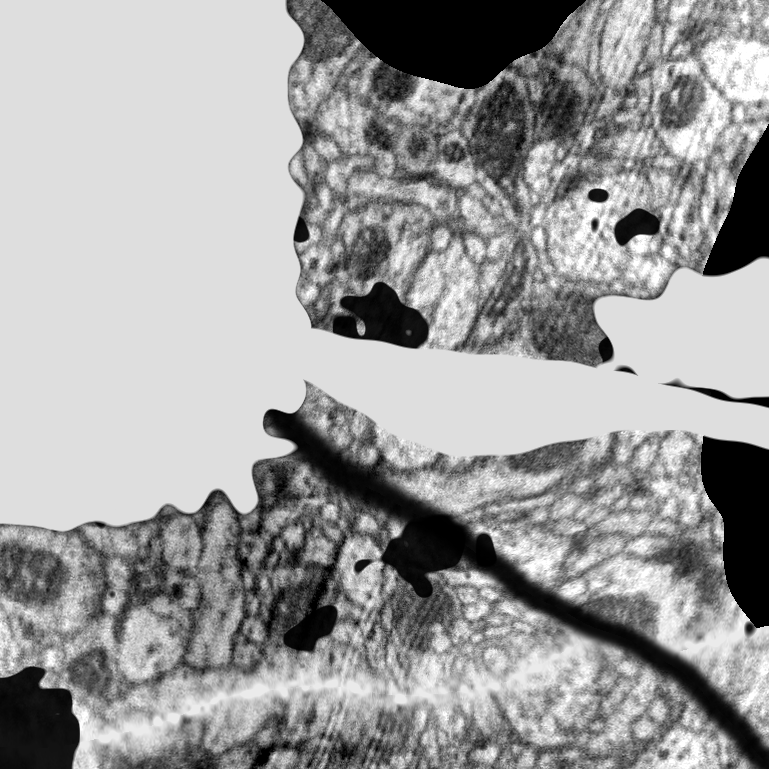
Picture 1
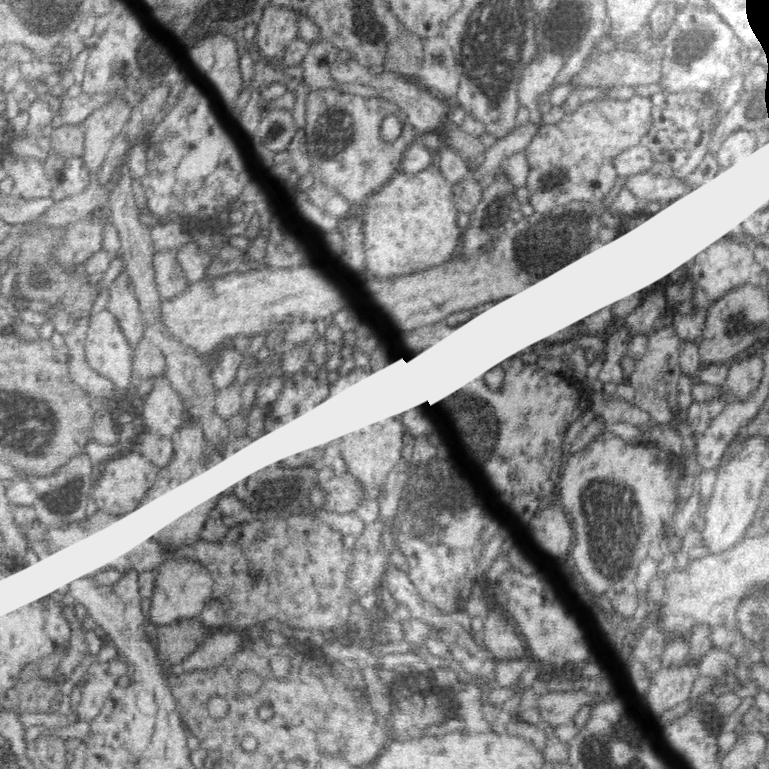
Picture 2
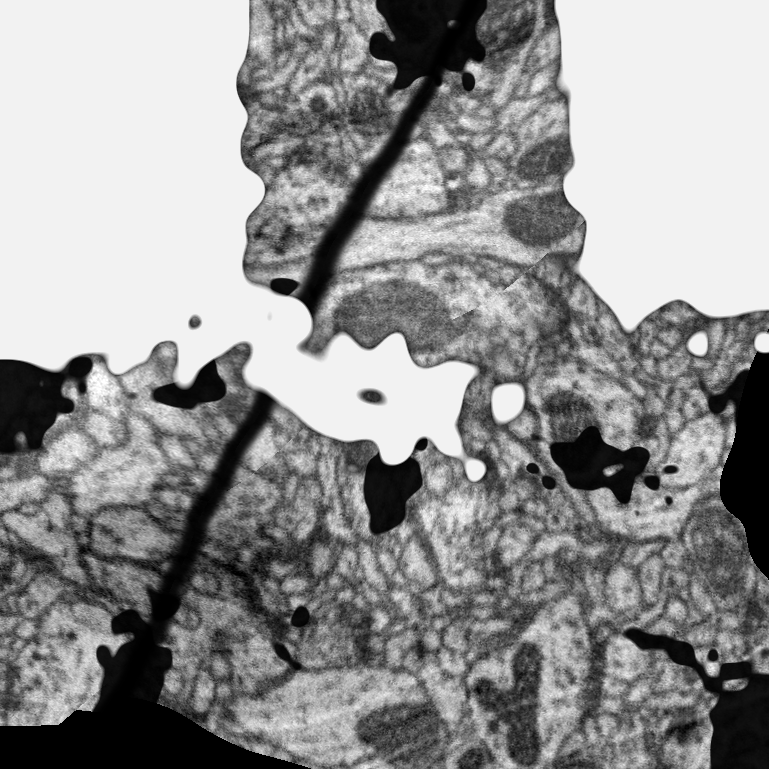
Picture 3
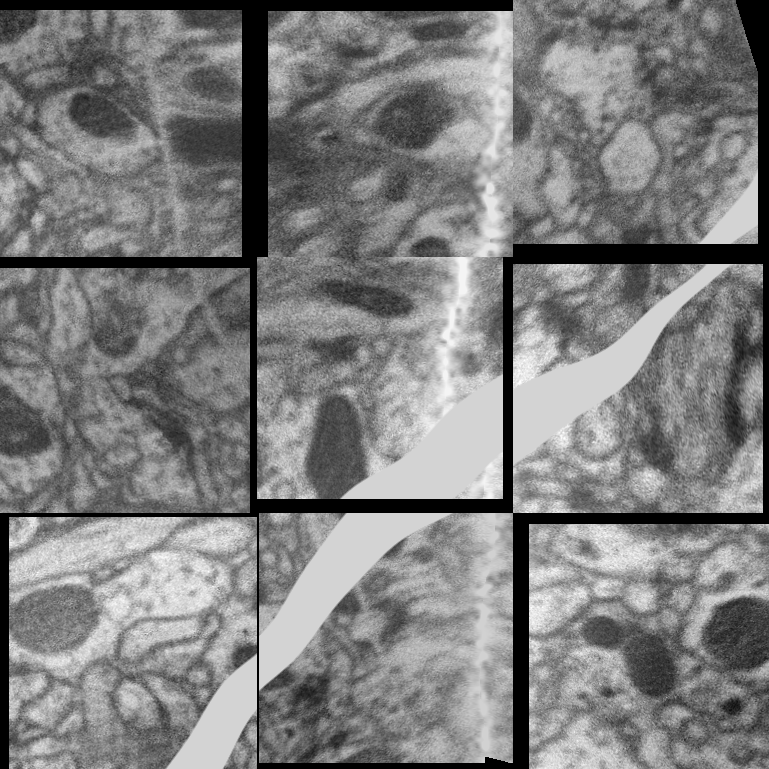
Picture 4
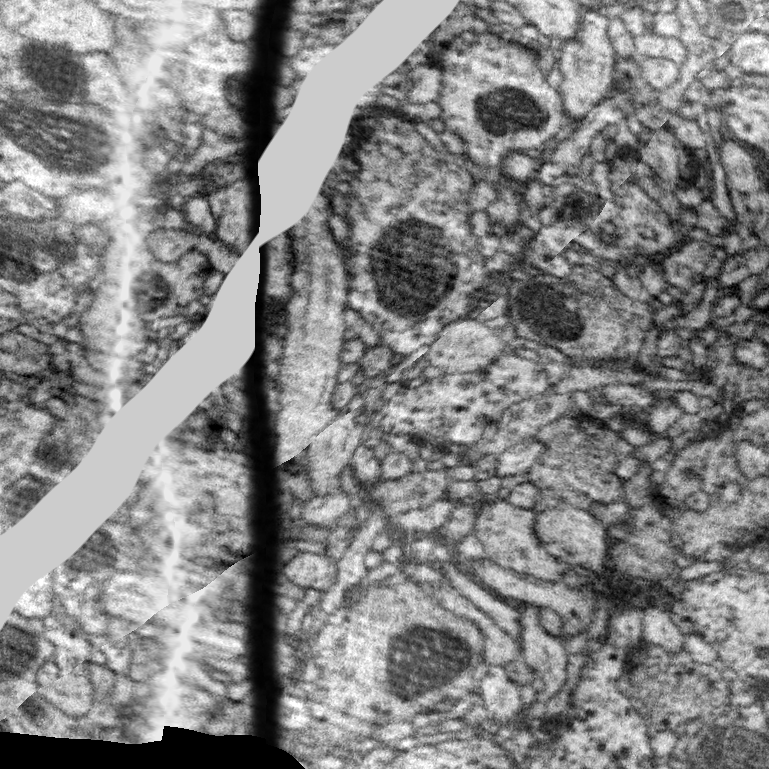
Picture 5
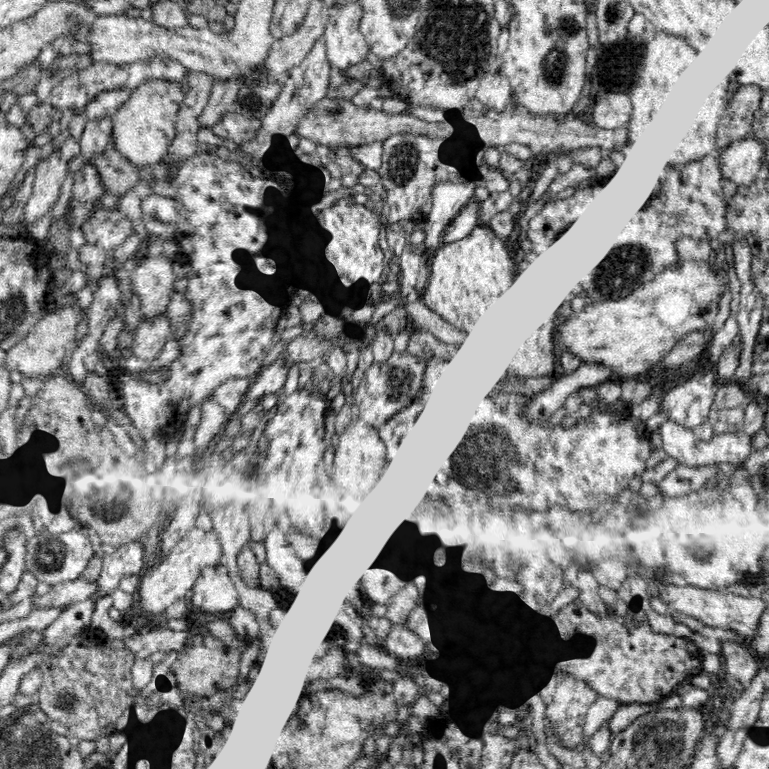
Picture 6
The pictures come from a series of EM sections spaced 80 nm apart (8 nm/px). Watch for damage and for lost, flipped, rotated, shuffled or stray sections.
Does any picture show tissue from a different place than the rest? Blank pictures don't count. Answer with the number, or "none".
4

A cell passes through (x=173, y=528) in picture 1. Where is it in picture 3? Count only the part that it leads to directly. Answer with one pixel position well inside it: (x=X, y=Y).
(x=103, y=392)

